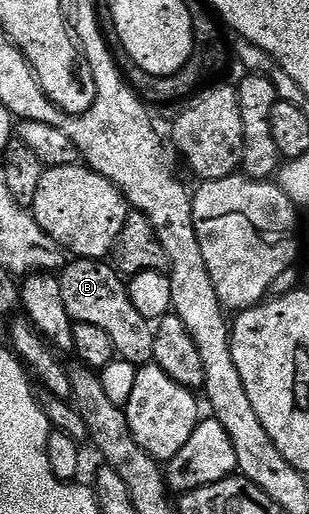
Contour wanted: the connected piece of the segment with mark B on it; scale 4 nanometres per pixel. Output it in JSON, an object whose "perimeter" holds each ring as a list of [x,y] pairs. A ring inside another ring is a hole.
{"perimeter":[[[74,258],[60,268],[59,278],[63,306],[67,308],[69,318],[74,323],[95,325],[103,329],[103,333],[111,337],[114,352],[120,358],[136,365],[137,368],[140,369],[153,363],[154,324],[148,319],[139,317],[135,305],[131,305],[126,280],[122,278],[112,262]]]}

